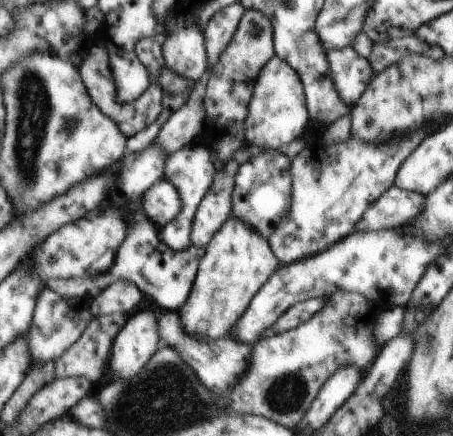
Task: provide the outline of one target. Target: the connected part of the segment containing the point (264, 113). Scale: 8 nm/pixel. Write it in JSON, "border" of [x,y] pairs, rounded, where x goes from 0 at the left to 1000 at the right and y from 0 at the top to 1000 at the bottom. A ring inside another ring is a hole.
{"border":[[[607,126],[567,179],[550,264],[541,271],[541,319],[570,337],[587,337],[587,344],[614,342],[669,310],[684,282],[671,200],[658,170]]]}

